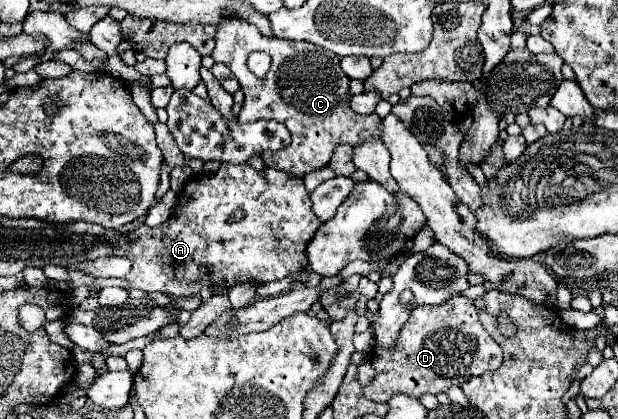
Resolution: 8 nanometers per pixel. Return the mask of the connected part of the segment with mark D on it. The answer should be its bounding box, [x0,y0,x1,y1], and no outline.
[363,296,503,402]

